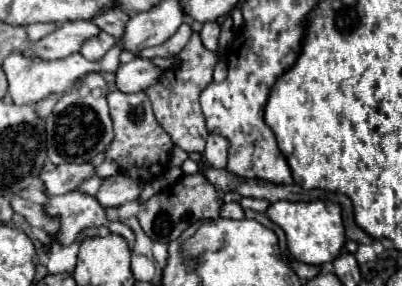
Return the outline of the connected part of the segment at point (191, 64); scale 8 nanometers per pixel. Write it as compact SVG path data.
M227 16L221 24L219 38L219 50L211 52L201 44L199 34L193 34L187 46L181 50L179 58L183 58L181 66L169 68L165 76L147 90L147 96L151 98L153 112L157 122L163 126L163 130L171 136L173 144L183 148L185 152L203 152L205 150L205 140L207 140L207 128L205 128L205 118L199 106L199 94L213 82L213 68L217 64L219 54L227 50L227 46L233 42L233 21L231 16Z

